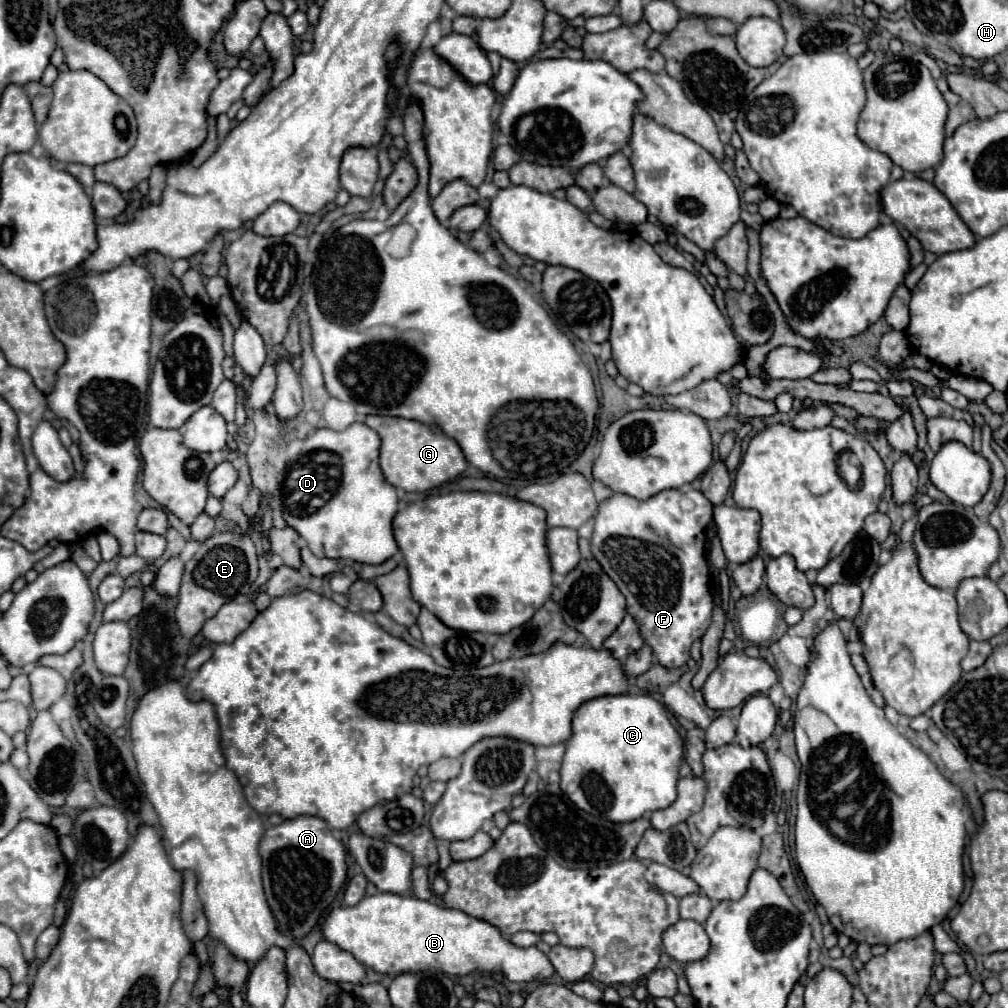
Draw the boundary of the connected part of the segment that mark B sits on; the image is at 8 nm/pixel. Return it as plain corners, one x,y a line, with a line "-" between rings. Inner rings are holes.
379,892
365,896
357,906
331,910
323,922
323,938
381,974
441,970
449,976
465,976
477,970
487,974
501,972
511,982
543,982
555,974
547,954
537,946
515,946
487,920
417,900
409,894

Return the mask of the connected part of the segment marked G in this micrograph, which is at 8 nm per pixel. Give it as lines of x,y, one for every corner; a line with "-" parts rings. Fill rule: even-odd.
375,414
367,416
365,424
373,428
381,438
379,466
383,470
385,480
395,488
403,488
407,492
425,492
435,486
441,486
443,482
455,480
467,468
467,460
459,444
443,432
433,432
423,422

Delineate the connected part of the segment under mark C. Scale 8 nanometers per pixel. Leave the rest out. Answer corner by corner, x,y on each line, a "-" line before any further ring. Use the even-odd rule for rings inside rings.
649,694
599,696
583,702
573,714
573,736
565,746
567,750
561,762
561,790
577,808
591,816
609,822
633,822
649,812
667,808
677,798
684,742
667,718
667,710

